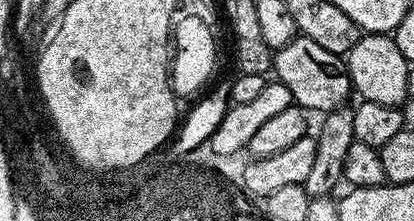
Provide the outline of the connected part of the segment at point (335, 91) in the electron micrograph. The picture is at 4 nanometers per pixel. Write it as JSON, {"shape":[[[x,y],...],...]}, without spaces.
{"shape":[[[298,35],[286,47],[275,50],[274,77],[290,90],[293,102],[305,111],[317,115],[331,113],[341,108],[353,92],[352,81],[348,78],[348,66],[345,58],[338,54],[331,54],[321,44],[313,39]]]}

